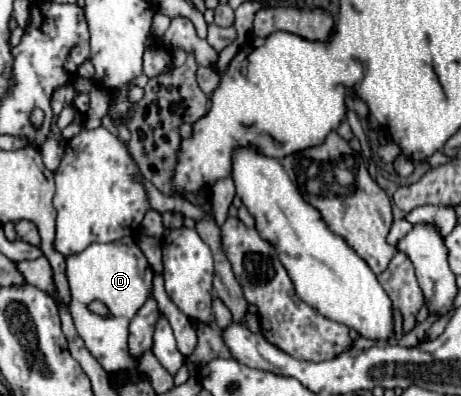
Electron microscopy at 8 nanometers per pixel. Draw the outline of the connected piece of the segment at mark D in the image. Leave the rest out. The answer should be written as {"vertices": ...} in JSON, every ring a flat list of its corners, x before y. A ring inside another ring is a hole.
{"vertices":[[126,236,110,244,90,244,84,252,66,258,66,278,72,294,68,310,90,354,110,376,116,376,120,372,134,372,136,364,132,364,134,360,128,354,128,324,150,298,154,280,154,270,150,268,136,240],[92,300,104,302,108,308,108,316,90,312,88,304]]}

